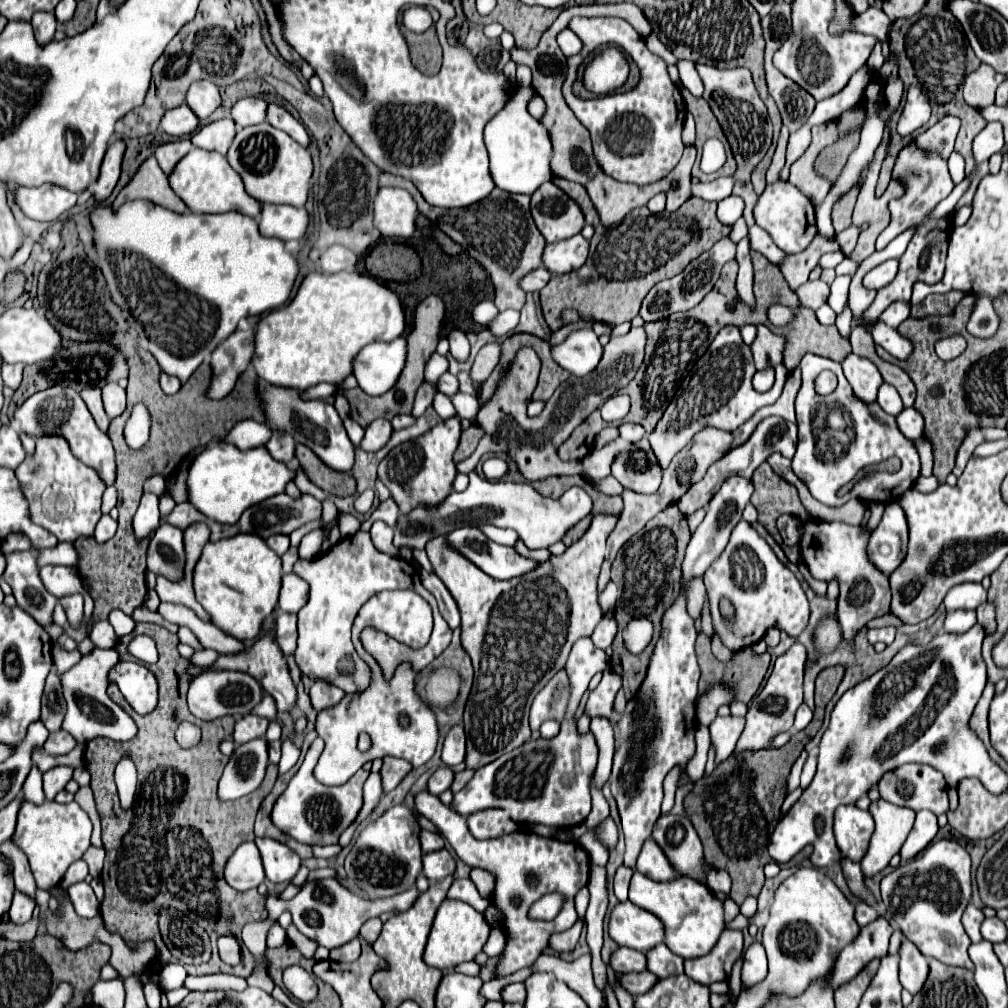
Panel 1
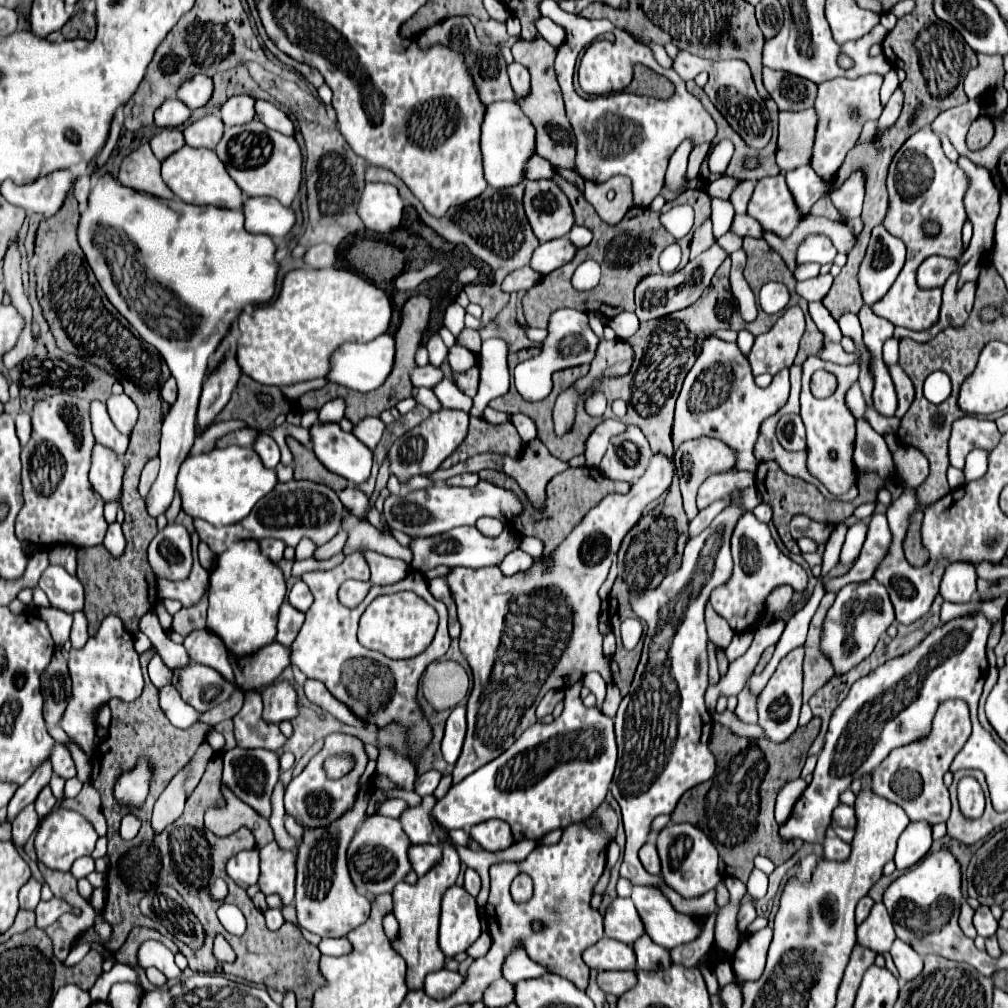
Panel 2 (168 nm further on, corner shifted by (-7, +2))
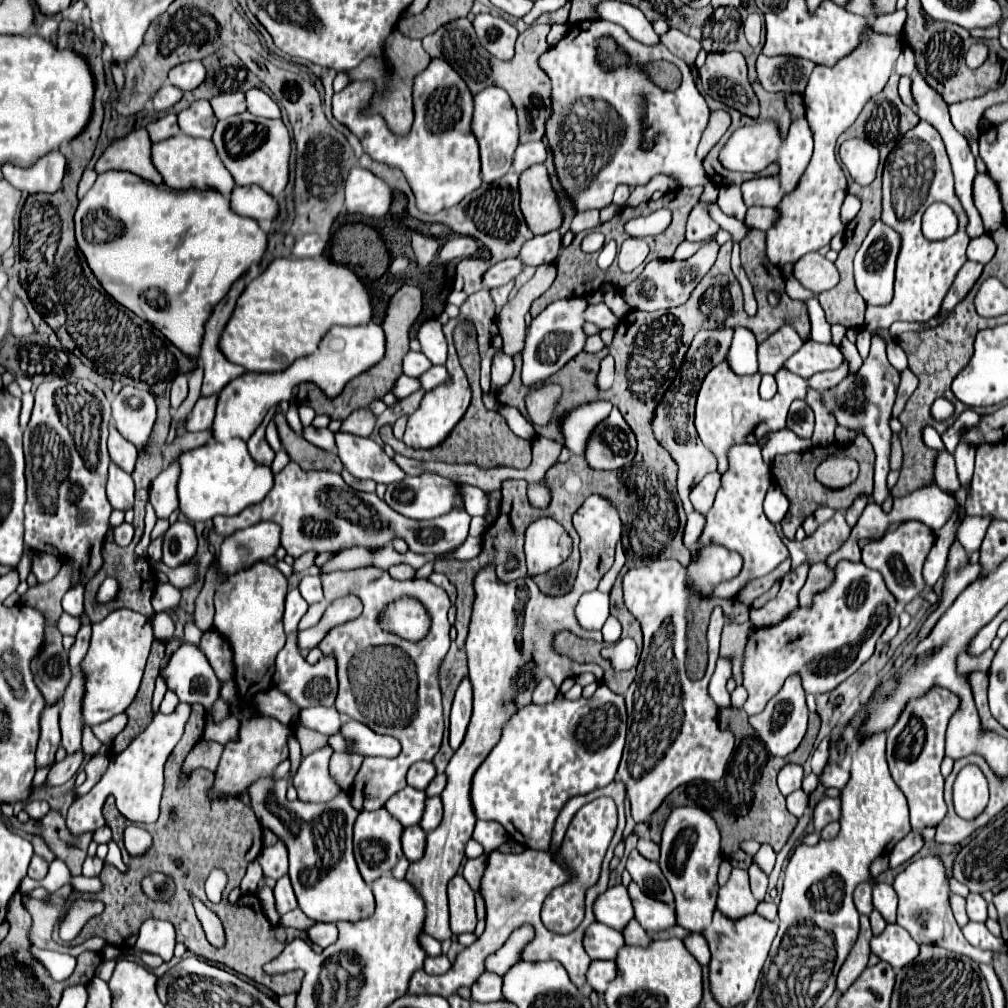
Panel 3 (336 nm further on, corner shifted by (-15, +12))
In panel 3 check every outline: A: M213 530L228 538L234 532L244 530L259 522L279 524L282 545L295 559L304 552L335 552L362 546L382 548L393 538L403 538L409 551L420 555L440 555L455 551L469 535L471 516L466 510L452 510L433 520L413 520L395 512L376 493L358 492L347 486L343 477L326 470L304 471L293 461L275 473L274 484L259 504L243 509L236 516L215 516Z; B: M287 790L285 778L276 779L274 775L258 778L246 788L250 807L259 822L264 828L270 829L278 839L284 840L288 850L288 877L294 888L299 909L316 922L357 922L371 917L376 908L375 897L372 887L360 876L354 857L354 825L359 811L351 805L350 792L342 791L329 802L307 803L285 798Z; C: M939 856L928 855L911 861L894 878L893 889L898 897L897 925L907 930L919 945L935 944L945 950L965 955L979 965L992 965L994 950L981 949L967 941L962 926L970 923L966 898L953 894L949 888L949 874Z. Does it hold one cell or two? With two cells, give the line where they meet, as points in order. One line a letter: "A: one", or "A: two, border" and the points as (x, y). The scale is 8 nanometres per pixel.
A: one
B: one
C: two, border (951, 895), (949, 897), (950, 908), (954, 920), (961, 927)

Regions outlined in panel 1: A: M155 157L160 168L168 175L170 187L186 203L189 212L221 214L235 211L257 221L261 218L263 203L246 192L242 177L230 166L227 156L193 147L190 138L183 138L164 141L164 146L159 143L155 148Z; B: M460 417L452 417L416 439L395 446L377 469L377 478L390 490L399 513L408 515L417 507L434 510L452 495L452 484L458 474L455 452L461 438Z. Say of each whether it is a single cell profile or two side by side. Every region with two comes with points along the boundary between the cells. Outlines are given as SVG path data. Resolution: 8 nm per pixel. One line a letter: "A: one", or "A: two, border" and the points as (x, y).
A: two, border (192, 146), (191, 150), (168, 175)
B: one

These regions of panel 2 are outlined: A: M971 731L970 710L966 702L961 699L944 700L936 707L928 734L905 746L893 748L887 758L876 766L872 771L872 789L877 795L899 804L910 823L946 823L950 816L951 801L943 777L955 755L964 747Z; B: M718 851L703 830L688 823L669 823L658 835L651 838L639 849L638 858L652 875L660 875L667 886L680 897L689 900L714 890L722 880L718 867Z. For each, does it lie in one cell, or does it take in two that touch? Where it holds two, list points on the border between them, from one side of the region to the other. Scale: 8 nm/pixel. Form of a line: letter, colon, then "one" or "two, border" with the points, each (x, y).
A: one
B: two, border (654, 839), (659, 858), (660, 874)

